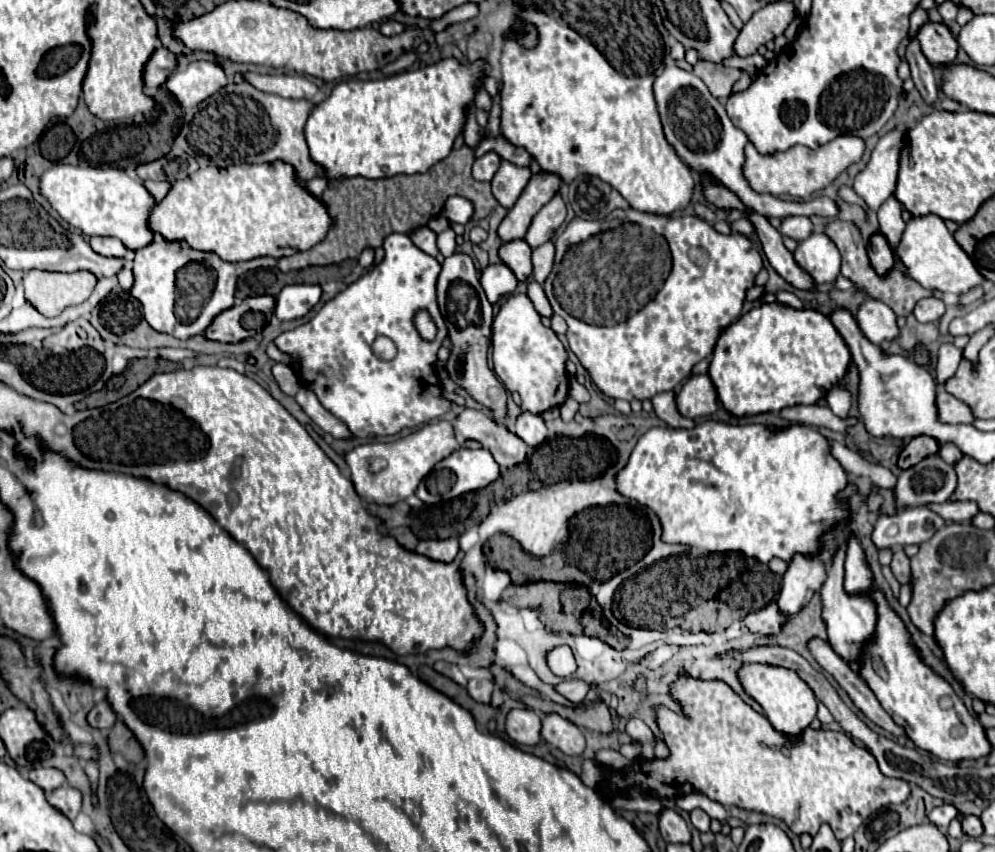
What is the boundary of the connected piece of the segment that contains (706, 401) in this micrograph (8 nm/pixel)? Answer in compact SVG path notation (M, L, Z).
M708 373L692 375L682 385L682 389L676 397L676 403L678 403L678 411L688 419L708 417L714 411L718 411L718 407L720 407L716 387Z

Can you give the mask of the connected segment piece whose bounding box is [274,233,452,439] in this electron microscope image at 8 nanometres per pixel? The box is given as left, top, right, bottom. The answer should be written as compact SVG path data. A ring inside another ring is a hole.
M406 233L388 235L384 239L384 251L384 259L378 265L366 271L356 283L348 285L336 297L328 299L308 323L284 331L274 339L276 347L292 357L290 367L298 375L300 383L306 389L312 389L324 409L342 419L348 429L360 439L388 437L400 433L404 427L420 427L432 419L442 417L452 407L452 403L442 395L440 379L434 369L438 361L438 349L448 335L448 327L444 325L444 317L436 301L436 277L440 273L440 263L420 251ZM418 309L426 309L436 321L438 337L432 343L424 341L412 323L412 317ZM380 335L392 339L398 349L398 355L390 361L378 359L372 351L372 343Z

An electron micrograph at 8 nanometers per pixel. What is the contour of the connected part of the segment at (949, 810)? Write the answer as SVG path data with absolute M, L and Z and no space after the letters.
M940 805L940 807L936 807L934 811L928 813L928 819L930 819L934 825L938 825L940 829L946 829L948 823L950 823L952 819L956 819L956 817L958 817L958 809L956 809L954 805Z

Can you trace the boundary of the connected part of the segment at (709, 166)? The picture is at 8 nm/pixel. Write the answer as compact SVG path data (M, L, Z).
M670 65L654 81L654 95L656 95L656 103L658 103L658 111L660 111L660 119L662 119L662 127L668 143L674 147L676 155L690 167L690 171L696 173L698 177L712 177L712 181L736 193L736 197L740 197L740 201L746 207L752 207L756 213L766 217L782 219L792 215L806 215L806 217L838 215L840 209L830 197L818 197L806 203L790 203L790 201L776 199L774 195L756 193L748 185L748 179L744 177L744 145L748 143L748 137L734 127L724 107L720 105L720 101L708 91L708 87L698 75L684 71L676 65Z

